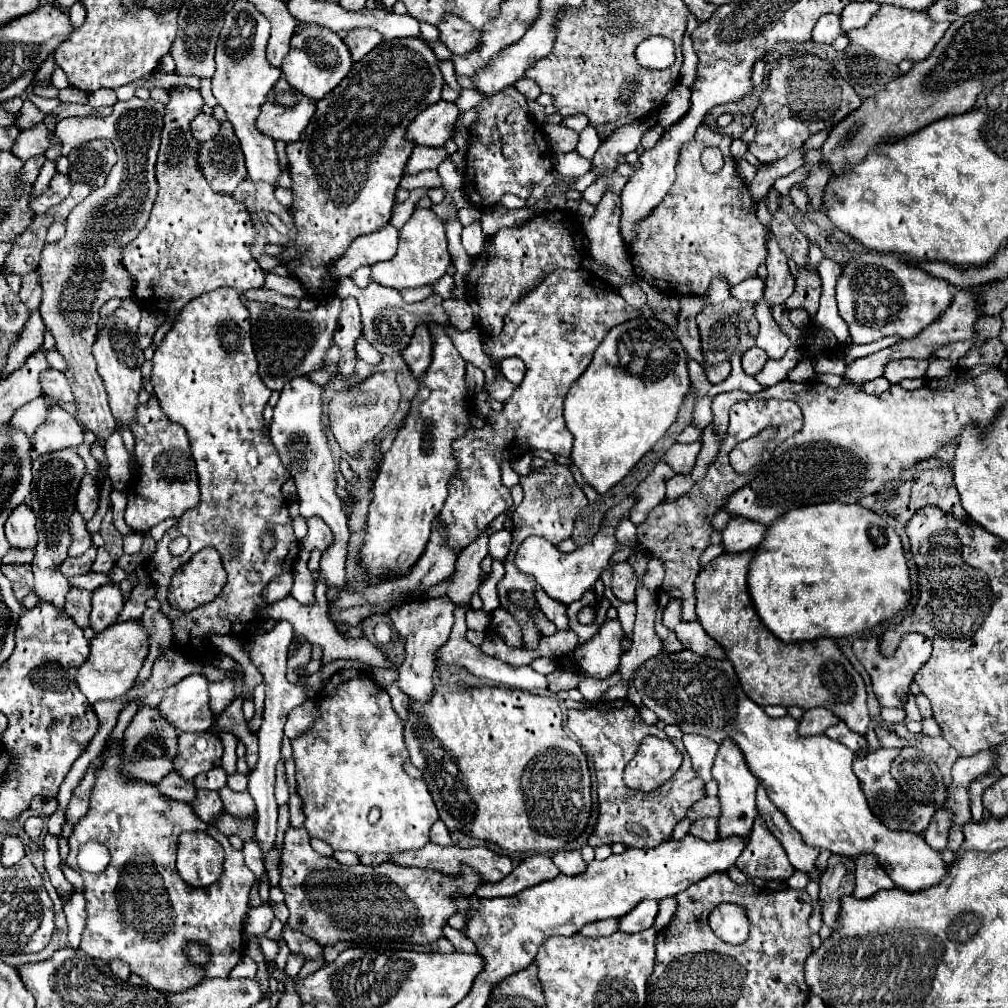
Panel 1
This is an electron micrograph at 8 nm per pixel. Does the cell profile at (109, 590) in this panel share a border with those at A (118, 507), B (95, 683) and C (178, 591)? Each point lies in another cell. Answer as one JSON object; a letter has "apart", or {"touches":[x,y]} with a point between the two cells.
{"A":"apart","B":{"touches":[105,628]},"C":"apart"}

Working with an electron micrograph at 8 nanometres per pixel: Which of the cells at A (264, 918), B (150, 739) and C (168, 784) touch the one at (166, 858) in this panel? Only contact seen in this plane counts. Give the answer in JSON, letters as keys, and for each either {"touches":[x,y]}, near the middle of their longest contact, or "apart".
{"A":{"touches":[245,920]},"B":{"touches":[127,778]},"C":{"touches":[168,797]}}

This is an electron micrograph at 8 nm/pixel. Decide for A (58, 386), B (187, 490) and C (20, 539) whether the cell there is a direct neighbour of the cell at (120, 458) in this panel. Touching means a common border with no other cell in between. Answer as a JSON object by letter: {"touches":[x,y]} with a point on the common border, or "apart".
{"A":"apart","B":{"touches":[129,484]},"C":"apart"}

